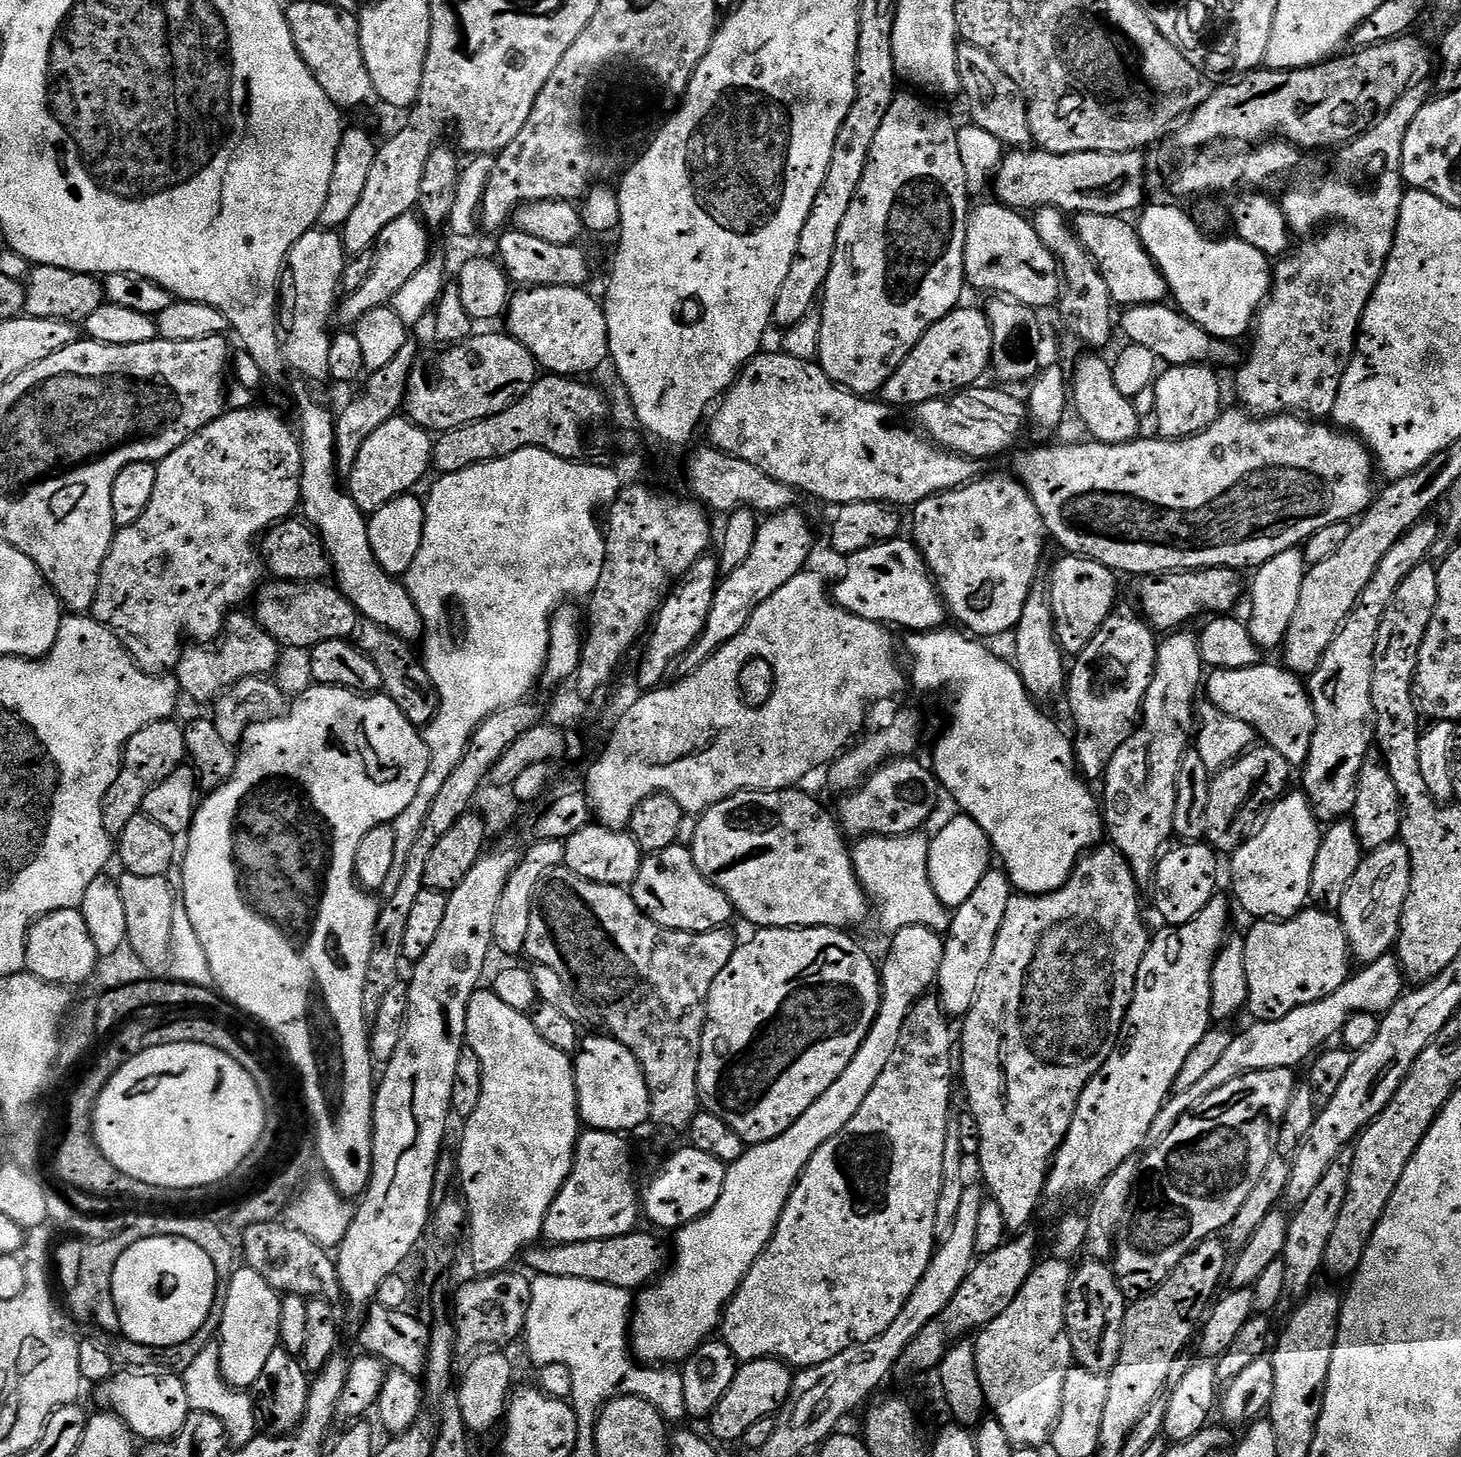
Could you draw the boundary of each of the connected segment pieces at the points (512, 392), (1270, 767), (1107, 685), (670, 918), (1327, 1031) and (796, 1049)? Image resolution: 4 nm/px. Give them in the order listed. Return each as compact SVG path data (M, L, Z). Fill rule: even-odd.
M488 332L485 336L473 335L465 343L453 344L440 350L444 352L430 357L425 364L424 361L417 363L408 379L408 392L404 395L407 419L429 433L439 434L490 418L506 410L515 400L522 399L538 378L538 365L529 348L522 346L522 342L518 342L511 334L501 332Z
M1253 746L1238 757L1233 764L1227 764L1211 777L1210 804L1206 810L1206 840L1217 853L1231 854L1264 825L1264 819L1277 802L1289 791L1294 765L1286 762L1278 750L1267 746Z
M1113 614L1108 621L1094 634L1094 638L1071 661L1070 671L1066 676L1066 697L1072 707L1072 720L1076 723L1076 736L1074 732L1074 747L1076 749L1076 762L1085 777L1103 777L1108 768L1110 758L1130 738L1138 727L1138 721L1142 716L1144 699L1150 690L1150 682L1154 678L1156 669L1156 650L1158 636L1151 624L1143 615L1119 616Z
M677 842L666 846L666 850L647 853L641 859L636 881L630 886L634 902L659 928L675 932L709 932L723 928L734 916L730 898L718 890L694 866L691 847Z
M1386 955L1373 964L1363 965L1359 970L1361 972L1353 971L1348 980L1342 986L1338 986L1338 990L1334 990L1334 994L1321 1000L1306 1002L1306 1006L1298 1006L1290 1010L1286 1018L1278 1018L1274 1022L1265 1020L1252 1022L1249 1023L1250 1026L1245 1032L1237 1031L1232 1037L1230 1047L1226 1049L1226 1054L1222 1054L1222 1059L1200 1081L1194 1082L1190 1090L1182 1090L1169 1096L1158 1118L1154 1118L1152 1128L1148 1132L1148 1140L1152 1142L1163 1140L1166 1134L1170 1134L1170 1130L1174 1130L1182 1114L1198 1106L1198 1102L1214 1094L1214 1090L1226 1086L1226 1082L1234 1082L1234 1078L1245 1076L1247 1072L1261 1072L1275 1068L1296 1070L1299 1069L1299 1064L1307 1065L1325 1045L1332 1042L1327 1040L1332 1040L1335 1036L1337 1039L1343 1033L1350 1016L1359 1012L1377 1014L1389 1012L1394 1002L1400 1000L1406 988L1399 963L1391 955Z
M762 928L753 933L745 944L743 941L737 947L730 962L722 966L722 974L714 978L714 986L710 986L708 1021L704 1024L698 1062L698 1090L701 1105L711 1115L720 1117L726 1128L728 1124L727 1131L733 1137L741 1136L748 1146L778 1138L778 1134L794 1126L794 1122L798 1122L798 1118L802 1118L802 1114L806 1114L806 1110L810 1110L810 1106L814 1106L814 1102L818 1102L818 1098L822 1098L822 1094L830 1090L838 1074L842 1074L842 1070L850 1066L854 1054L858 1054L858 1046L862 1046L866 1034L872 1029L872 1023L876 1021L876 1016L880 1012L882 991L882 976L878 971L877 961L875 964L868 957L867 950L854 937L847 936L849 934L847 931L838 928Z

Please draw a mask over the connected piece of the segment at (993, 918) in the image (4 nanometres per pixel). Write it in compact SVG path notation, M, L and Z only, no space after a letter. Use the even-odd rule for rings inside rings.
M989 867L988 872L974 886L974 894L966 898L951 913L950 923L944 940L944 953L940 969L934 985L944 1011L952 1018L963 1018L974 1006L978 990L982 986L982 978L990 966L990 954L994 954L994 942L998 932L1002 930L1002 918L1006 918L1006 906L1010 906L1010 898L1014 889L1008 881L1008 873L1003 867Z

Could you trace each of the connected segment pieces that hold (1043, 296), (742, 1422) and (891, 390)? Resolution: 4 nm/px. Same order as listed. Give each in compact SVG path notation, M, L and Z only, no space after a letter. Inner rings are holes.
M1001 202L980 204L971 209L966 230L966 246L964 247L964 278L969 285L981 288L988 294L999 294L1001 297L1024 304L1027 308L1043 310L1057 303L1062 295L1062 273L1056 256L1042 242L1036 233L1036 225L1027 215L1014 208L1008 208Z
M765 1358L741 1363L737 1367L734 1382L730 1382L730 1390L726 1390L722 1402L718 1402L712 1411L710 1423L713 1434L720 1440L743 1441L744 1431L754 1426L754 1422L762 1422L762 1418L767 1416L776 1416L789 1403L793 1381L793 1369L782 1360Z
M961 306L946 318L934 322L930 330L916 343L914 350L894 370L894 374L884 383L883 403L896 408L914 410L922 402L934 398L950 396L975 385L976 380L992 363L992 331L987 315L976 308Z

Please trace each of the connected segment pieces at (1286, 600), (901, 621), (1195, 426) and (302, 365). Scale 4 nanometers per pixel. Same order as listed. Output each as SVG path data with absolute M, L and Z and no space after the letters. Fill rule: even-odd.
M1299 547L1286 550L1282 554L1274 554L1274 558L1255 569L1253 576L1256 577L1250 580L1252 617L1247 617L1246 623L1254 642L1262 650L1279 649L1283 645L1290 618L1294 618L1294 610L1298 607L1298 598L1302 594L1305 571L1304 553Z
M897 538L887 540L884 544L875 544L866 550L856 552L847 557L848 569L844 572L844 577L837 582L836 588L831 589L830 595L836 603L842 605L846 611L861 616L867 620L873 620L885 626L897 624L900 628L908 628L909 633L931 632L939 629L940 624L946 617L946 605L944 597L940 594L940 589L924 563L924 556L911 539Z
M1178 364L1165 367L1155 377L1156 428L1163 439L1182 440L1185 436L1196 436L1220 417L1220 380L1216 372L1217 369L1208 364Z
M323 226L310 229L288 251L286 279L282 284L282 303L278 308L278 328L282 333L282 356L287 367L312 380L328 376L330 342L328 327L338 312L340 279L346 253L341 233ZM337 296L337 300L336 300Z

